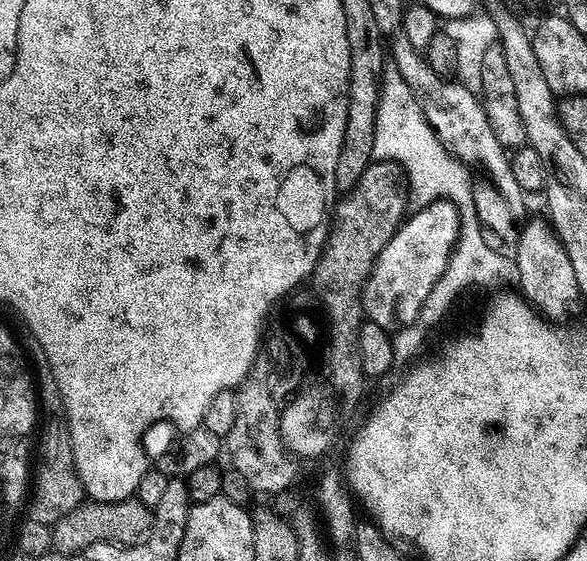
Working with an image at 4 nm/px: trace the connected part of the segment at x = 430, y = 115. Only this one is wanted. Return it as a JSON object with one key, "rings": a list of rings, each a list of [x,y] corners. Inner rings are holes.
{"rings":[[[399,30],[393,39],[393,70],[400,73],[401,80],[408,87],[430,130],[450,156],[460,163],[482,163],[490,157],[504,157],[506,149],[496,140],[481,100],[459,81],[442,78],[430,68],[425,58],[409,43],[404,32]]]}

